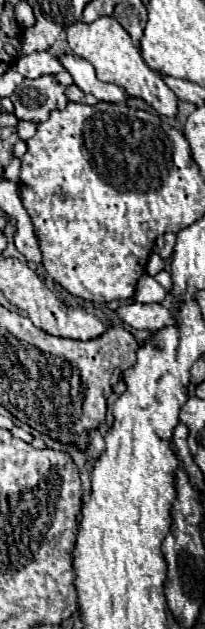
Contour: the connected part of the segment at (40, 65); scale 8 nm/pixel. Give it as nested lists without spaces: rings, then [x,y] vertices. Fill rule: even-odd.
[[[34,52],[30,56],[22,56],[16,62],[16,70],[24,76],[24,78],[40,78],[46,74],[58,74],[62,72],[62,64],[56,60],[56,56],[52,52]]]

